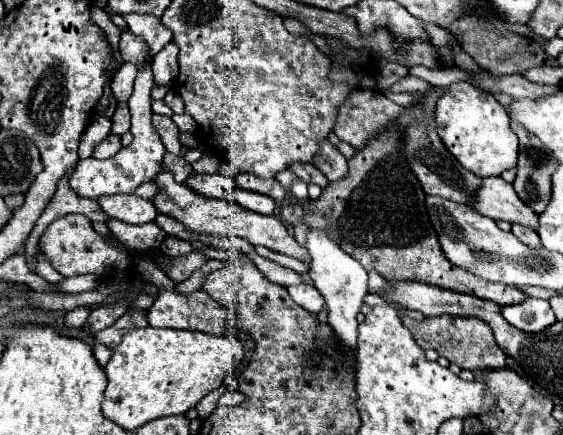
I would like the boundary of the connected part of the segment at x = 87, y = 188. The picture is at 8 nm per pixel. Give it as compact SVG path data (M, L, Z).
M147 65L141 73L137 73L135 77L135 91L129 99L129 109L131 109L131 133L133 133L133 143L129 147L123 147L117 155L109 157L109 159L79 159L77 167L73 169L71 177L69 177L69 187L79 195L79 197L87 197L87 199L99 199L105 195L119 195L119 193L135 193L135 189L145 183L145 181L153 181L161 167L163 167L163 155L165 155L165 147L161 143L161 139L157 137L153 125L151 125L151 89L153 89L153 77L151 77L151 67Z

